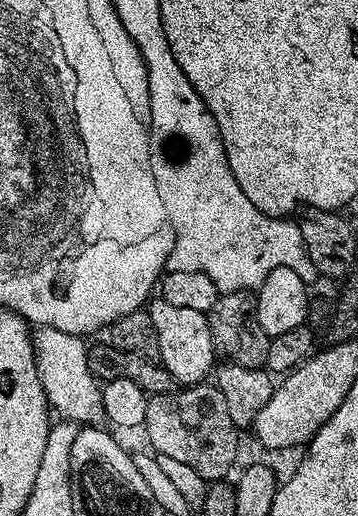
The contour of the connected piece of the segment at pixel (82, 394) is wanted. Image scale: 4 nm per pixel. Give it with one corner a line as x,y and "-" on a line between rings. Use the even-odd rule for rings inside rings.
48,326
38,327
34,331
33,341
35,344
35,363
39,369
39,374
43,378
44,383
51,384
51,382
55,382
55,390
53,388
47,390
48,407
56,415
59,413
58,417
60,419
76,424
102,423
105,418
102,406
103,386
100,379
96,378
95,373
89,368
89,360
87,359
88,343
83,343
86,341
80,335
60,332
59,329
49,328

